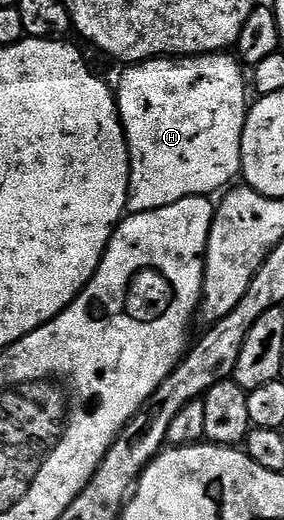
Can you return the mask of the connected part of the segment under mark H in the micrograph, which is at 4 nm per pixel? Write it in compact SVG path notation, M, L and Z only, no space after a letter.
M232 53L157 57L123 68L114 94L130 157L128 211L131 214L162 209L186 197L215 196L215 191L223 192L233 182L231 179L240 175L242 129L250 106L250 98L244 92L243 69L241 60Z

